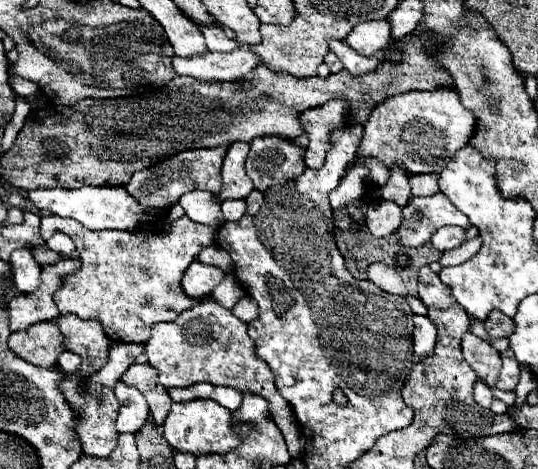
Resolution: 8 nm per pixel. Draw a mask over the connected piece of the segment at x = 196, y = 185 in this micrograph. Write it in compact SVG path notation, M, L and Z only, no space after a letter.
M202 148L202 150L184 150L176 156L170 156L162 160L160 164L154 164L150 168L144 168L132 176L132 180L126 184L126 190L140 200L140 204L154 206L154 208L170 208L178 202L178 198L192 190L208 190L212 194L222 190L222 160L226 156L226 148Z

